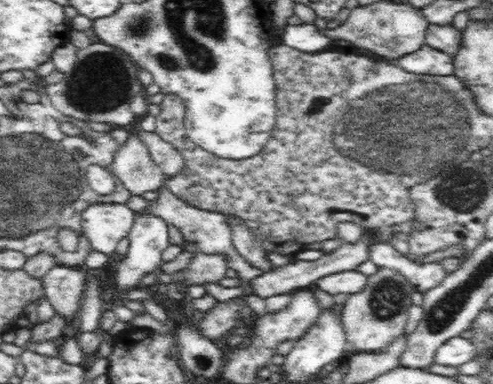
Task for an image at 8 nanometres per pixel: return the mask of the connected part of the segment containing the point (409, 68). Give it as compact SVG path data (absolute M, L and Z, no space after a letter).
M424 44L416 52L404 54L391 60L408 73L419 76L449 76L454 75L454 66L450 55Z

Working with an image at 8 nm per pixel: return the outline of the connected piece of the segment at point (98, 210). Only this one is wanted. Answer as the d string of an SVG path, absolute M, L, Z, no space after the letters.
M98 203L81 213L82 234L89 240L92 251L109 255L123 236L128 236L138 215L126 203Z

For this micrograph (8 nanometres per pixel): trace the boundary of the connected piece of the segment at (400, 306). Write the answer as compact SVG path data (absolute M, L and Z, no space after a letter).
M378 267L376 274L366 277L366 288L362 292L343 296L342 326L345 326L347 342L352 350L379 352L388 348L403 334L408 320L408 308L413 305L412 294L417 292L417 289L402 273L389 268Z

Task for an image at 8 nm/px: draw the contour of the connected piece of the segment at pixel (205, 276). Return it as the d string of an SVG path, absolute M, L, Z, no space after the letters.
M197 252L189 260L188 265L172 274L176 289L186 294L195 284L218 284L225 277L228 257L226 255L204 254Z

